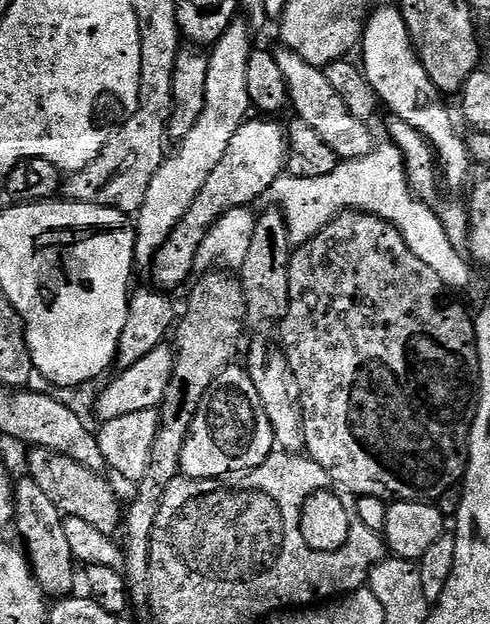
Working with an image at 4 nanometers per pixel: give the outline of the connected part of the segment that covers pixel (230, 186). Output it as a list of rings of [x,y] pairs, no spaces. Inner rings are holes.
[[[269,117],[250,118],[231,137],[231,145],[227,145],[227,153],[223,153],[223,161],[215,165],[211,177],[207,177],[203,189],[199,189],[199,197],[191,201],[191,209],[175,225],[171,237],[159,249],[151,264],[152,282],[158,288],[170,289],[180,283],[190,282],[189,274],[194,274],[194,263],[199,247],[208,231],[220,218],[236,207],[249,207],[253,202],[261,201],[267,189],[277,178],[286,174],[289,162],[289,136],[284,126],[272,123]]]

